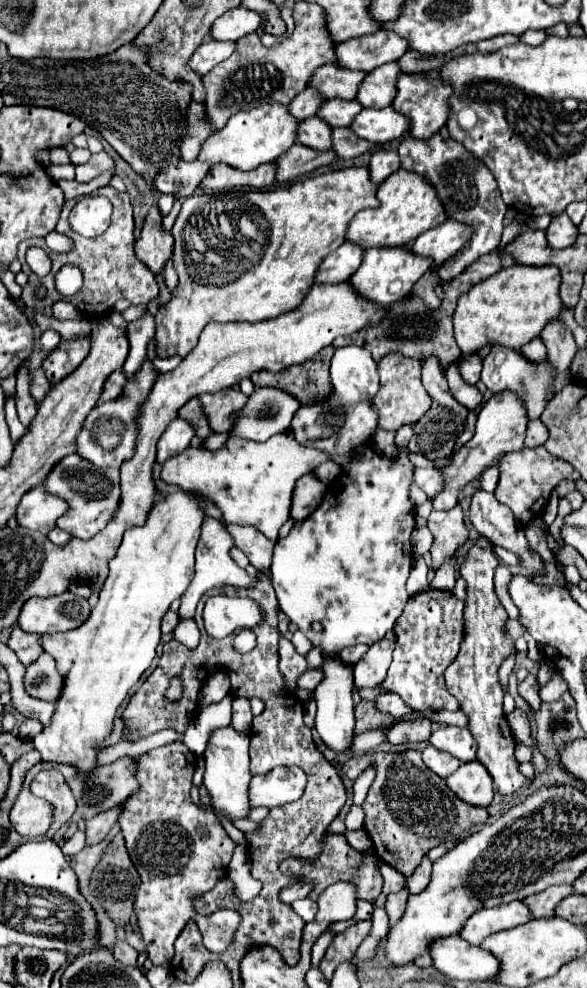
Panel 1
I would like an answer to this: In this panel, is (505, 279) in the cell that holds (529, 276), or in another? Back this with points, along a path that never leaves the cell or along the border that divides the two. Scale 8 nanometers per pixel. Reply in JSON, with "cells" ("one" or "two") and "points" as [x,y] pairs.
{"cells":"one","points":[[512,270]]}

